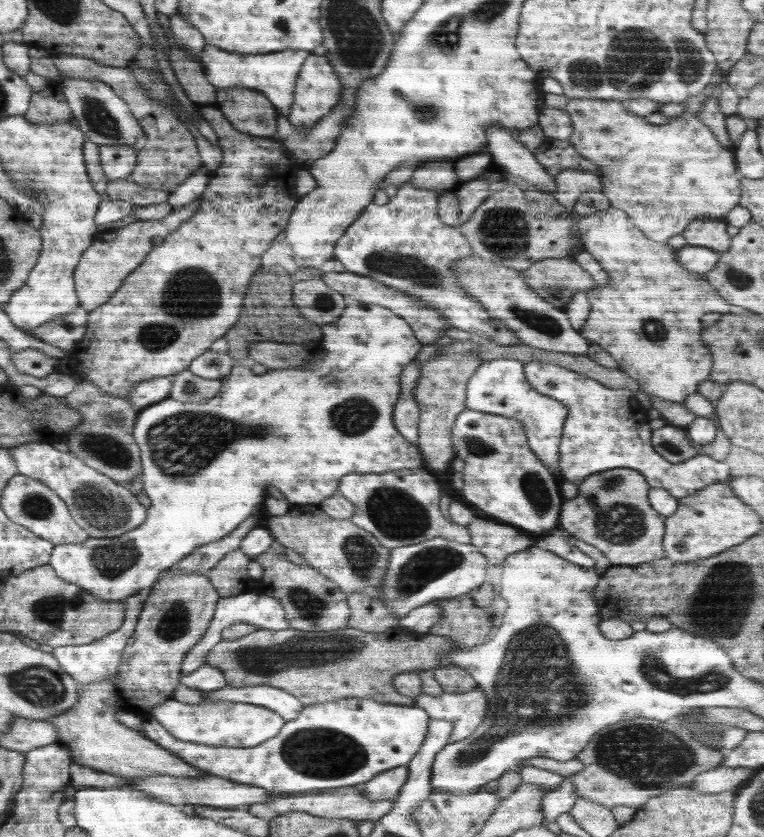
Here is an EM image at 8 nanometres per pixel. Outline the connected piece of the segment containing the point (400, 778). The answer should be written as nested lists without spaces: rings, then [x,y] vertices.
[[[400,766],[378,774],[372,781],[356,787],[360,787],[369,800],[392,800],[398,797],[399,790],[407,783],[409,775],[407,766]]]

